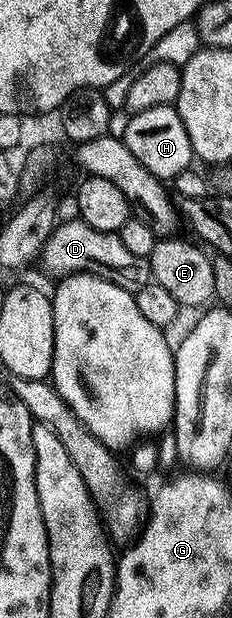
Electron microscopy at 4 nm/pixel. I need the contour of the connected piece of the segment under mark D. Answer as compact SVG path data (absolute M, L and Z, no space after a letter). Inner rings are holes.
M81 220L74 221L63 222L51 235L46 235L41 259L43 270L49 277L62 280L71 274L92 274L101 280L109 280L109 284L125 287L133 295L152 282L150 261L133 256L133 252L121 244L118 233L101 232L97 228L89 228L89 224Z

